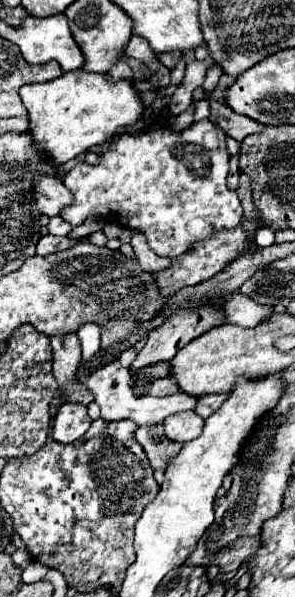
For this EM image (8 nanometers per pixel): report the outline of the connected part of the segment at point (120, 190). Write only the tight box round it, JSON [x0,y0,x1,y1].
[60,119,242,257]

